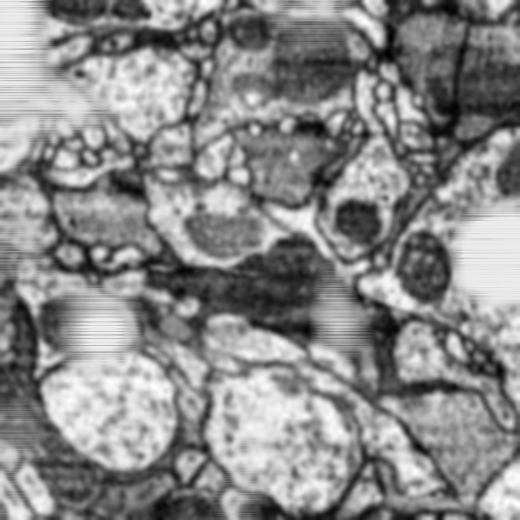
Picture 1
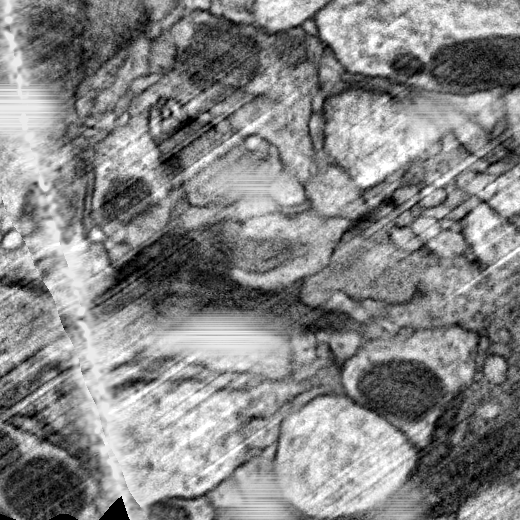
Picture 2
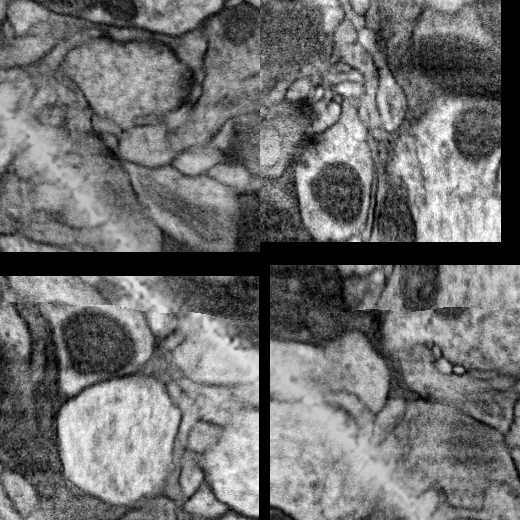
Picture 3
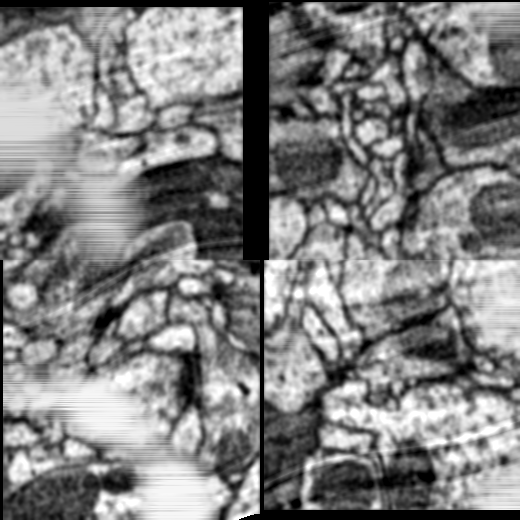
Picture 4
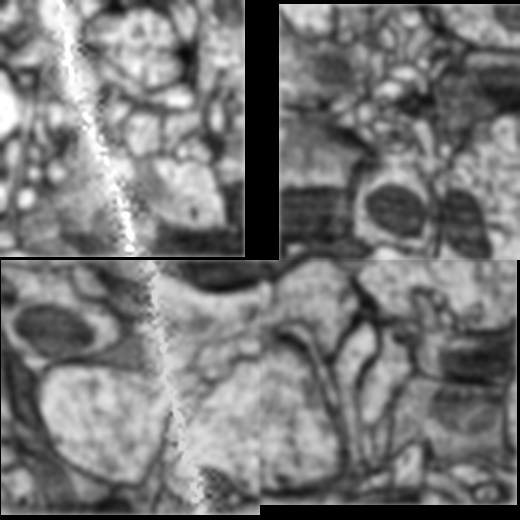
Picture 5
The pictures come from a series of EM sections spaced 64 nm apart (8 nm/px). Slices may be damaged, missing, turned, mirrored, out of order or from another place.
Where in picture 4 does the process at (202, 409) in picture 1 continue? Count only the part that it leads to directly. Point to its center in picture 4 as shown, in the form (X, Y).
(124, 85)

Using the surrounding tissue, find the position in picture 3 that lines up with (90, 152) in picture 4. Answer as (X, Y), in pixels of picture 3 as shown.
(183, 368)

